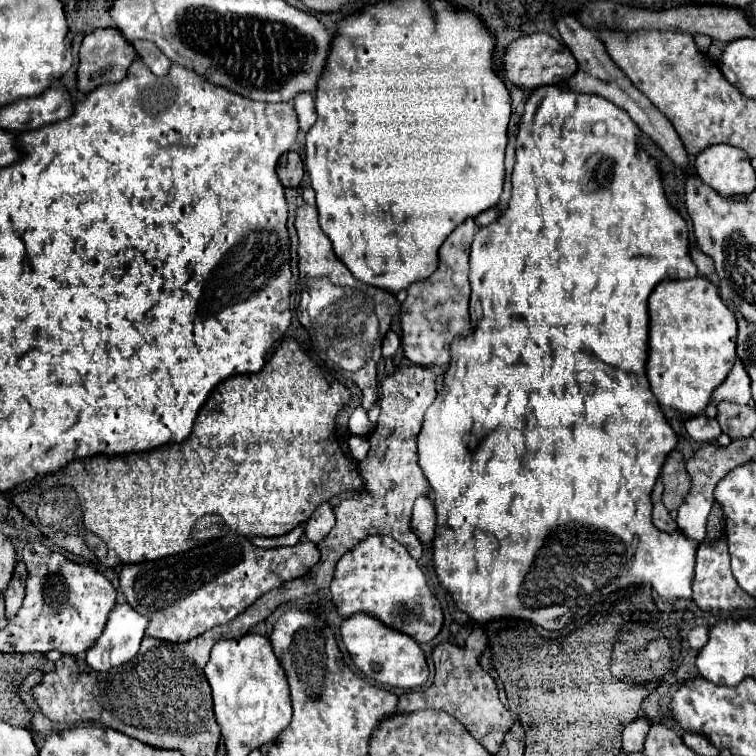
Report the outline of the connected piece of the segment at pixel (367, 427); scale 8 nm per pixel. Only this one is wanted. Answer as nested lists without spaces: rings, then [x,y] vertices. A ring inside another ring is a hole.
[[[357,407],[349,419],[349,433],[363,437],[363,435],[369,435],[371,429],[373,429],[373,425],[367,419],[367,413],[361,407]]]

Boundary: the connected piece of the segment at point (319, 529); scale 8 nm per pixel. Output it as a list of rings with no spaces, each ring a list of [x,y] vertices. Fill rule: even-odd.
[[[323,503],[319,505],[313,515],[309,517],[309,521],[305,523],[305,537],[311,541],[311,543],[321,543],[329,531],[335,527],[335,515],[333,515],[333,509],[329,507],[329,503]]]

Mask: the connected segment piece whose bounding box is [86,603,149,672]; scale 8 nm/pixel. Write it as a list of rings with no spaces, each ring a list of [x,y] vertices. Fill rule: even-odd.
[[[129,603],[115,605],[101,637],[86,651],[87,664],[95,671],[105,672],[127,663],[139,651],[147,625],[149,619]]]

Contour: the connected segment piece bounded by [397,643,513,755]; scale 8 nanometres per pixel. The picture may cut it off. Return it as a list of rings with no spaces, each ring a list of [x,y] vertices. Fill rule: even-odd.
[[[441,643],[433,649],[433,663],[435,663],[435,681],[427,689],[419,691],[407,691],[407,695],[399,697],[397,711],[399,713],[411,713],[417,709],[441,709],[459,719],[467,731],[491,753],[495,755],[505,735],[509,733],[513,725],[511,713],[505,709],[505,705],[499,701],[499,691],[495,685],[495,679],[479,667],[479,655],[481,645],[475,645],[465,649],[451,643]]]

